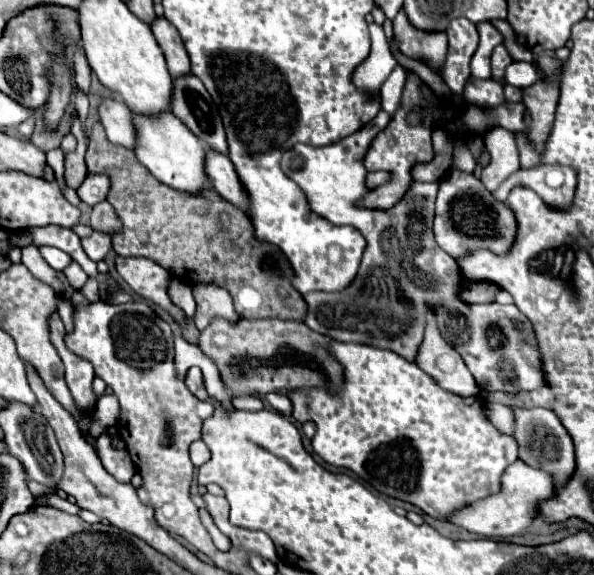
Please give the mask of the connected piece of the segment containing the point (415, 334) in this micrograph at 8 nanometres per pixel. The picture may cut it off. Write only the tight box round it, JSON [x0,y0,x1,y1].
[280,23,544,389]

